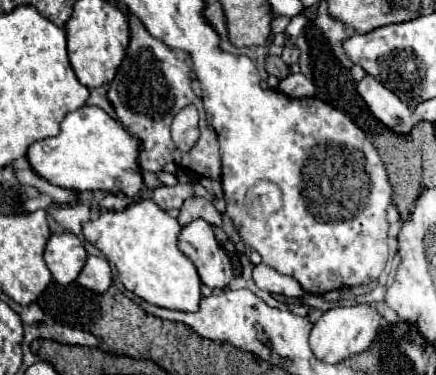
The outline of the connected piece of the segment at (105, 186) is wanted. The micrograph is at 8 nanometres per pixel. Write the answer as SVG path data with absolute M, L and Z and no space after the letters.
M81 106L65 116L59 136L31 144L27 160L35 174L55 186L79 192L101 190L133 196L143 188L137 154L139 142L117 120L97 106Z

